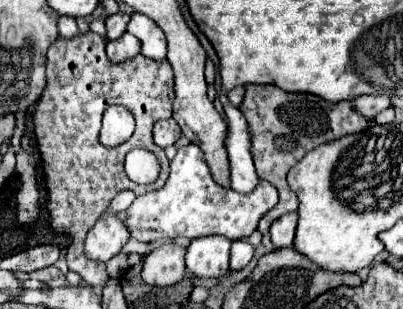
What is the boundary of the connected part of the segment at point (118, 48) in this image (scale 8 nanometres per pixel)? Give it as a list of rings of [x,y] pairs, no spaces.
[[[125,32],[121,38],[117,40],[109,40],[107,42],[107,58],[113,62],[113,64],[121,64],[121,62],[127,62],[131,58],[135,58],[137,54],[141,52],[141,44],[139,40]]]

